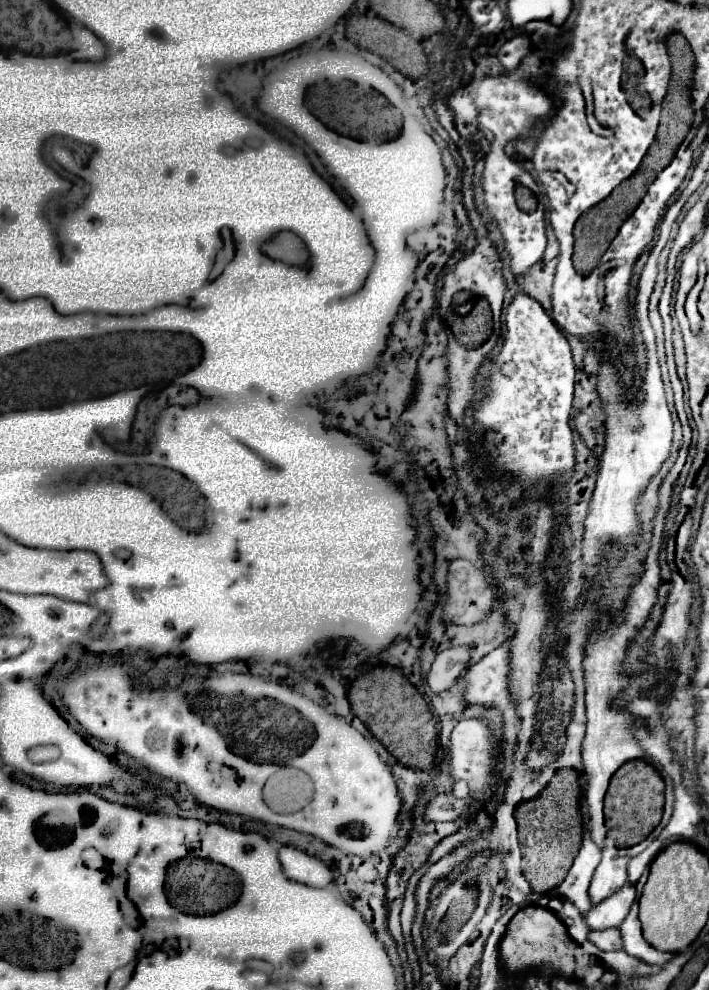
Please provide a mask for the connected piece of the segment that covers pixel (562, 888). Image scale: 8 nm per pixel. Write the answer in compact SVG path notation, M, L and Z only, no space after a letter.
M585 831L583 841L581 841L581 849L579 849L565 881L553 891L555 897L563 897L563 899L571 901L579 909L581 917L587 917L587 913L591 909L587 889L589 889L593 871L599 865L599 859L601 859L601 851L597 849L597 845L591 843L591 839Z

